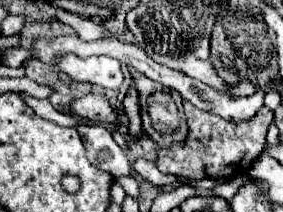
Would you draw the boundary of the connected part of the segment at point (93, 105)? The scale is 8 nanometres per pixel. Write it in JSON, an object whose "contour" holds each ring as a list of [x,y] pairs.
{"contour":[[[85,95],[81,99],[75,99],[71,103],[71,113],[85,117],[89,121],[97,121],[97,123],[105,123],[105,125],[117,125],[117,113],[113,109],[113,105],[107,101],[107,97],[101,95]]]}

